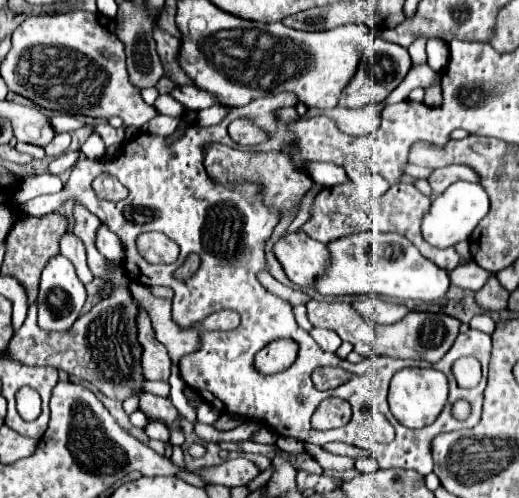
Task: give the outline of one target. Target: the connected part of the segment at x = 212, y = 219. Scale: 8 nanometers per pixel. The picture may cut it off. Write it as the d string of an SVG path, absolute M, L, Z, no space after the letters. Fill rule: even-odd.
M278 93L268 95L250 101L244 107L230 109L230 113L212 127L198 127L190 125L180 139L168 141L168 137L152 135L152 133L138 133L134 139L128 139L120 145L120 155L108 163L82 159L74 165L70 181L66 189L62 189L56 195L40 195L20 205L22 212L28 215L48 215L58 205L62 205L66 199L84 203L98 219L120 237L120 243L124 247L124 271L128 273L130 281L146 283L146 285L166 285L174 289L176 305L172 305L172 317L180 327L188 327L188 323L196 323L196 319L204 319L204 315L212 311L232 309L238 311L242 317L242 323L234 331L212 331L204 335L202 347L196 355L188 355L188 359L182 359L180 363L180 375L186 381L188 387L192 387L208 405L212 405L220 413L240 415L244 419L258 419L266 427L272 427L278 435L294 437L304 443L314 443L318 447L324 447L330 441L342 441L350 445L358 445L362 449L374 451L378 465L382 469L414 469L420 471L420 475L432 473L434 461L430 453L430 443L436 435L446 431L458 431L458 429L470 429L480 421L482 411L482 399L484 399L484 387L486 387L486 373L488 373L488 361L492 351L490 335L470 329L468 333L460 333L452 349L446 353L446 357L436 363L442 373L446 373L449 383L449 396L447 404L438 415L438 419L430 427L422 429L410 429L402 427L394 415L388 409L388 383L392 375L402 369L416 365L414 361L402 361L402 359L364 359L362 363L348 363L340 359L336 353L324 353L314 339L298 327L292 305L288 301L282 301L280 297L268 293L256 279L256 273L266 269L264 261L264 243L272 235L274 227L278 225L276 211L272 207L266 207L260 195L260 185L250 181L234 181L234 183L218 183L214 181L204 165L204 153L202 147L206 143L218 141L224 145L232 145L232 139L228 139L228 123L236 119L238 115L252 115L256 117L256 123L260 127L268 127L270 119L258 117L254 113L266 113L266 111L278 111L282 107L296 107L298 97L294 93ZM108 173L122 181L122 185L130 191L130 195L124 201L112 203L98 199L92 181L100 175ZM144 231L162 231L164 235L176 239L180 245L180 255L172 265L148 265L142 261L142 257L136 251L136 235ZM188 253L196 253L200 257L198 271L186 279L174 279L174 271L184 263ZM276 339L292 339L298 343L298 357L292 363L290 369L282 371L280 375L256 375L256 369L252 367L254 355L264 349L270 341ZM462 355L474 355L482 363L482 383L476 389L460 389L454 381L454 375L450 371L452 363ZM318 367L342 367L344 371L352 373L352 379L336 389L330 391L318 391L312 383L312 371ZM328 397L340 397L352 405L352 421L346 427L330 429L330 431L316 431L310 427L310 417L316 411L316 407L328 399ZM456 399L468 399L472 405L472 415L468 421L456 421L450 417L450 409ZM364 409L374 409L376 413L384 415L392 427L396 429L396 437L390 443L376 443L368 441L364 433L360 433L358 423L364 421Z

